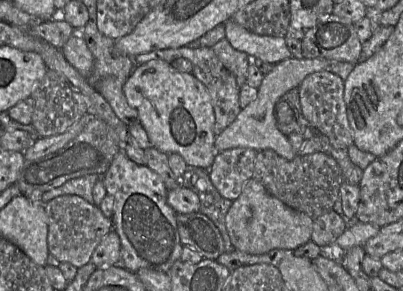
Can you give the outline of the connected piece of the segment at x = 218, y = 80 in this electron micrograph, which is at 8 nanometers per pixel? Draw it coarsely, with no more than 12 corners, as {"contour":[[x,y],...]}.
{"contour":[[211,47],[160,49],[134,57],[136,67],[155,59],[192,63],[205,85],[218,136],[242,108],[240,87]]}

